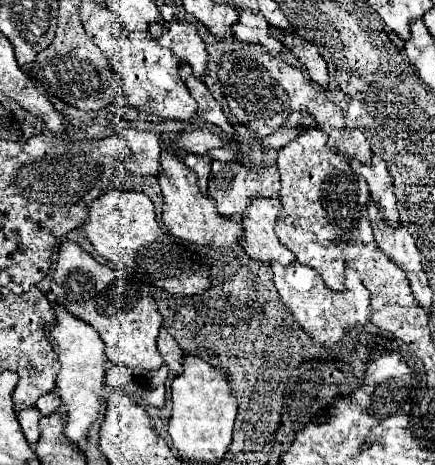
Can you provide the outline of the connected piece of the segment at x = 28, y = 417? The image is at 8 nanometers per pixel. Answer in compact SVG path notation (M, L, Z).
M31 407L31 409L23 409L17 417L19 417L21 429L23 429L23 433L25 433L27 441L29 441L29 447L33 449L35 443L37 443L37 439L39 439L39 435L41 435L41 431L39 431L41 413L35 407Z

